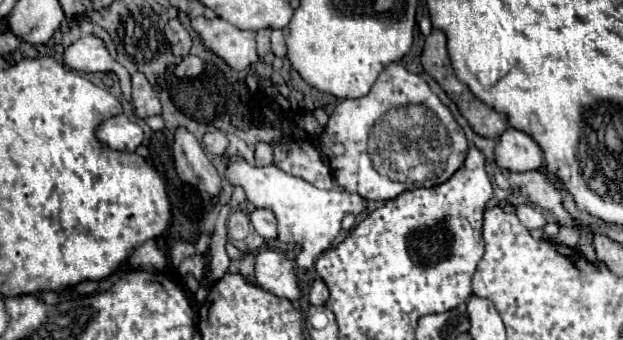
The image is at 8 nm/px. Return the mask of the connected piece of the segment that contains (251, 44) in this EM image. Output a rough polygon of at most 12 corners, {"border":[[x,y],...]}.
{"border":[[194,17],[204,45],[232,69],[258,61],[254,31],[220,17]]}

